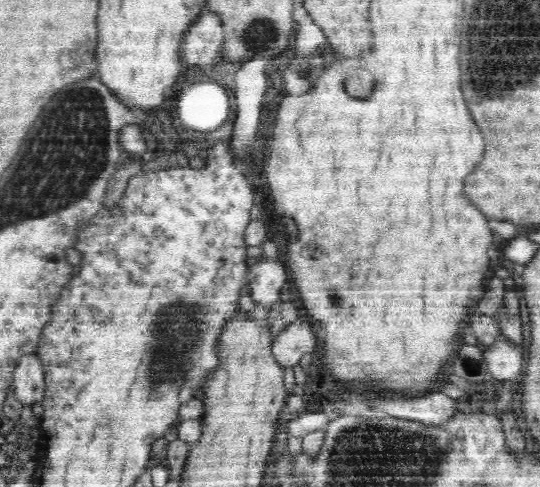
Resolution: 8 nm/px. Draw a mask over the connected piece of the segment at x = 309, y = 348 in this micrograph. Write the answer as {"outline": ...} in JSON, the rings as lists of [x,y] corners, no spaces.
{"outline":[[[292,323],[274,338],[272,354],[281,368],[291,368],[300,364],[304,354],[312,354],[317,348],[318,339],[318,331],[311,324]]]}

